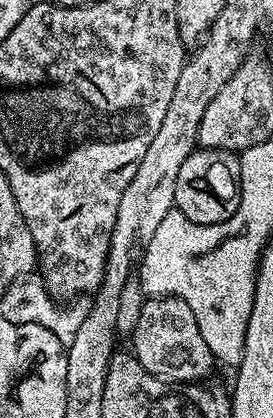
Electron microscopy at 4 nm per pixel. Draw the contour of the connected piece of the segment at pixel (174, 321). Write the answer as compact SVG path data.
M176 296L145 299L130 343L131 351L141 366L160 380L177 384L200 382L208 378L204 376L210 375L214 367L210 346L206 346L206 338L202 338L202 330L198 330L198 322L194 322L194 310Z

